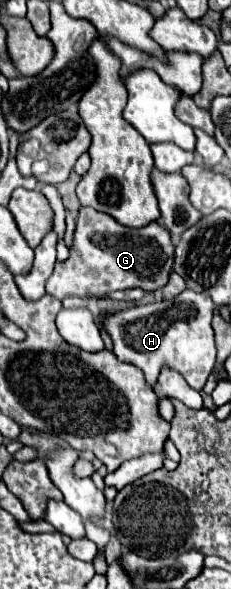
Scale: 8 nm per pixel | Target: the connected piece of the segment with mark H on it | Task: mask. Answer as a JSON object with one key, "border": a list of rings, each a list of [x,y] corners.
{"border":[[[185,290],[179,296],[155,304],[135,304],[123,310],[109,312],[103,318],[103,328],[113,340],[113,354],[143,370],[147,384],[157,380],[161,366],[169,366],[191,384],[195,390],[203,390],[213,366],[215,366],[215,338],[211,328],[213,300],[205,292]]]}

